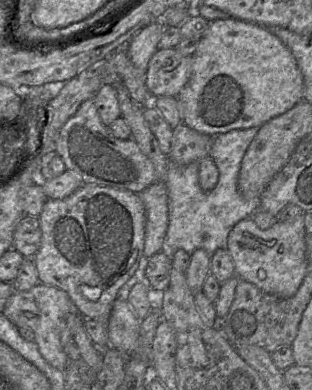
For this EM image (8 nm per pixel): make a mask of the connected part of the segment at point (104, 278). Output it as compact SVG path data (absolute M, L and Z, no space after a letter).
M82 184L63 199L48 199L38 216L42 231L40 247L32 258L42 284L68 293L85 320L110 315L119 289L136 272L144 255L146 214L138 194L96 184Z

